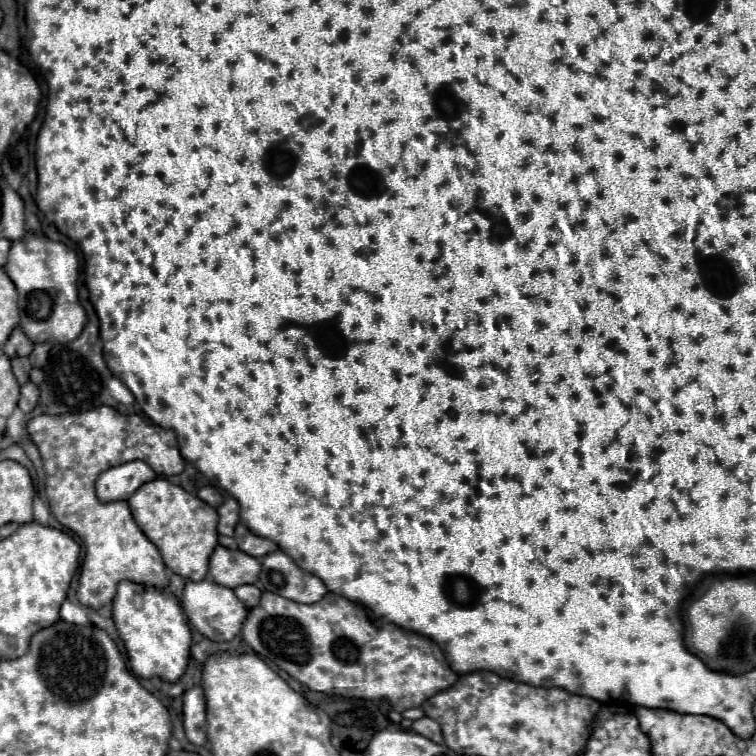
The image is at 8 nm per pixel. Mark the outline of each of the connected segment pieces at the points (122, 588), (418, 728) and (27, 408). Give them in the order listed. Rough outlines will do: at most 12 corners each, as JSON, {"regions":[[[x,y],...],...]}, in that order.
{"regions":[[[119,582],[113,622],[135,676],[175,682],[191,632],[167,590]],[[433,718],[413,722],[413,730],[443,744],[441,728]],[[29,380],[21,386],[19,408],[31,412],[39,398],[39,388]]]}

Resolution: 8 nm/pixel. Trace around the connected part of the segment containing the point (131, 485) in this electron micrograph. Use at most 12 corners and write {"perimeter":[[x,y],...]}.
{"perimeter":[[143,460],[103,472],[97,496],[103,502],[129,500],[157,474]]}

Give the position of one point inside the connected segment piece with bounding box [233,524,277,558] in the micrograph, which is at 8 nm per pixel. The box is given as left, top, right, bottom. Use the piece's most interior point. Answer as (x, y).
(255, 546)

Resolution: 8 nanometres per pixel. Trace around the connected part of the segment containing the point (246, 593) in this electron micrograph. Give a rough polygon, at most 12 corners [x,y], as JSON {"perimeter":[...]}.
{"perimeter":[[253,584],[233,590],[245,608],[257,606],[261,590]]}

